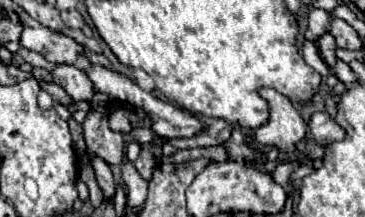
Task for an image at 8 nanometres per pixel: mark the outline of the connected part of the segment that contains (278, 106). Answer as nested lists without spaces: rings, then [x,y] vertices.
[[[261,88],[259,94],[269,102],[271,118],[255,130],[255,142],[277,146],[283,152],[295,152],[295,148],[307,138],[307,124],[299,116],[299,110],[277,90]]]

